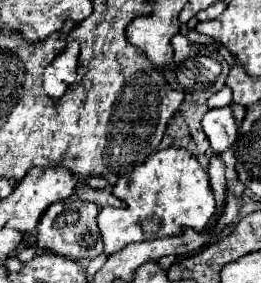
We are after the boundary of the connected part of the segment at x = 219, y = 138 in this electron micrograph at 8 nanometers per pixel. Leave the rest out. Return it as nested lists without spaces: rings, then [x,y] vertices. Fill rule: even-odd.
[[[230,107],[210,109],[202,117],[202,129],[208,135],[214,155],[222,155],[224,151],[228,151],[238,135],[238,125],[234,121]]]

